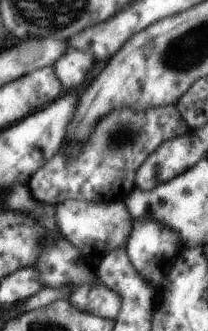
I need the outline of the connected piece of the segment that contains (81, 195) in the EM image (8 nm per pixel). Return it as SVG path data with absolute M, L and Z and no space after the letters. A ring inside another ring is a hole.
M158 106L150 108L146 113L134 113L132 109L122 109L122 111L112 111L108 117L98 121L94 127L88 143L82 149L82 155L74 160L66 161L62 155L63 151L58 151L56 157L52 157L46 165L34 173L34 177L28 183L29 190L33 198L38 203L57 205L68 200L86 200L87 202L117 202L125 201L125 197L135 187L135 173L142 165L142 162L153 151L158 149L165 141L180 137L188 133L190 128L185 119L179 114L176 106Z

